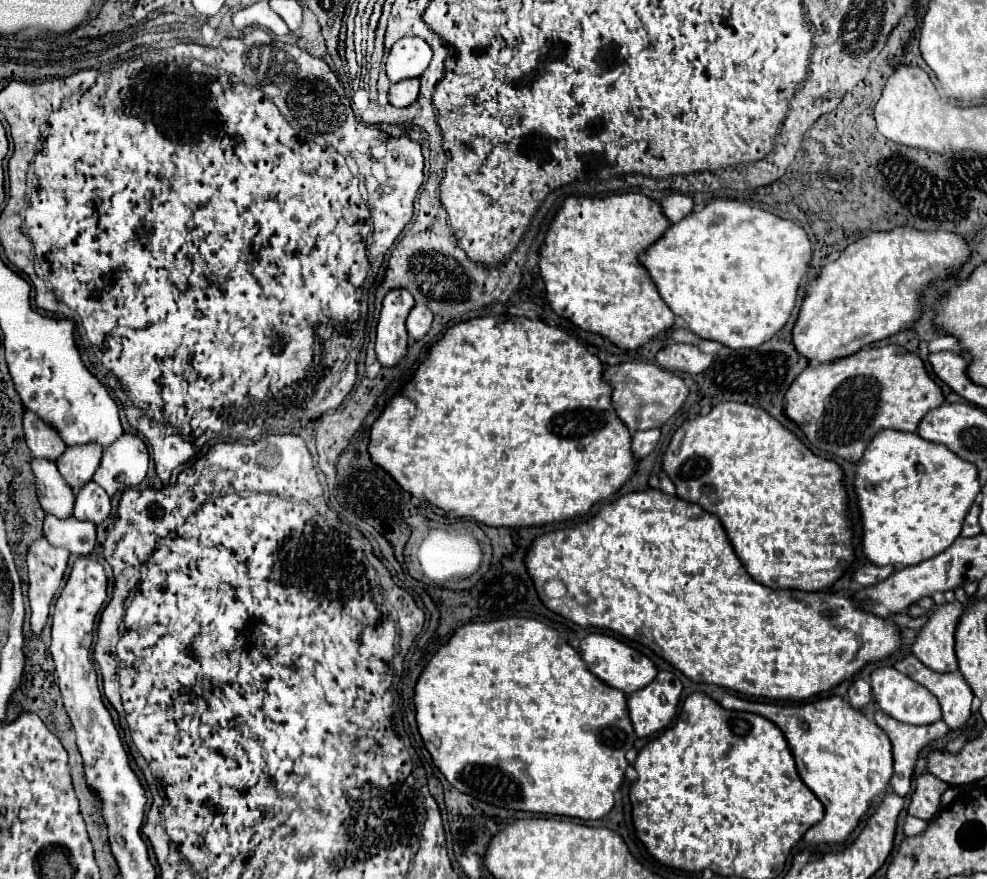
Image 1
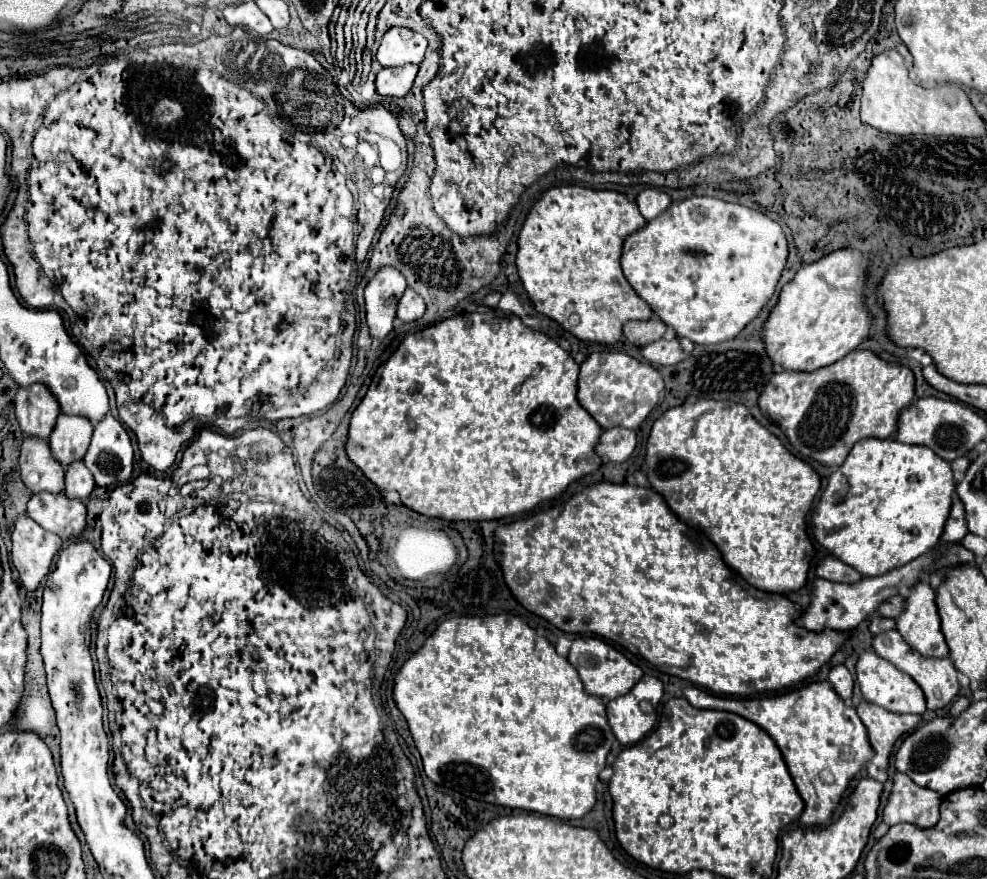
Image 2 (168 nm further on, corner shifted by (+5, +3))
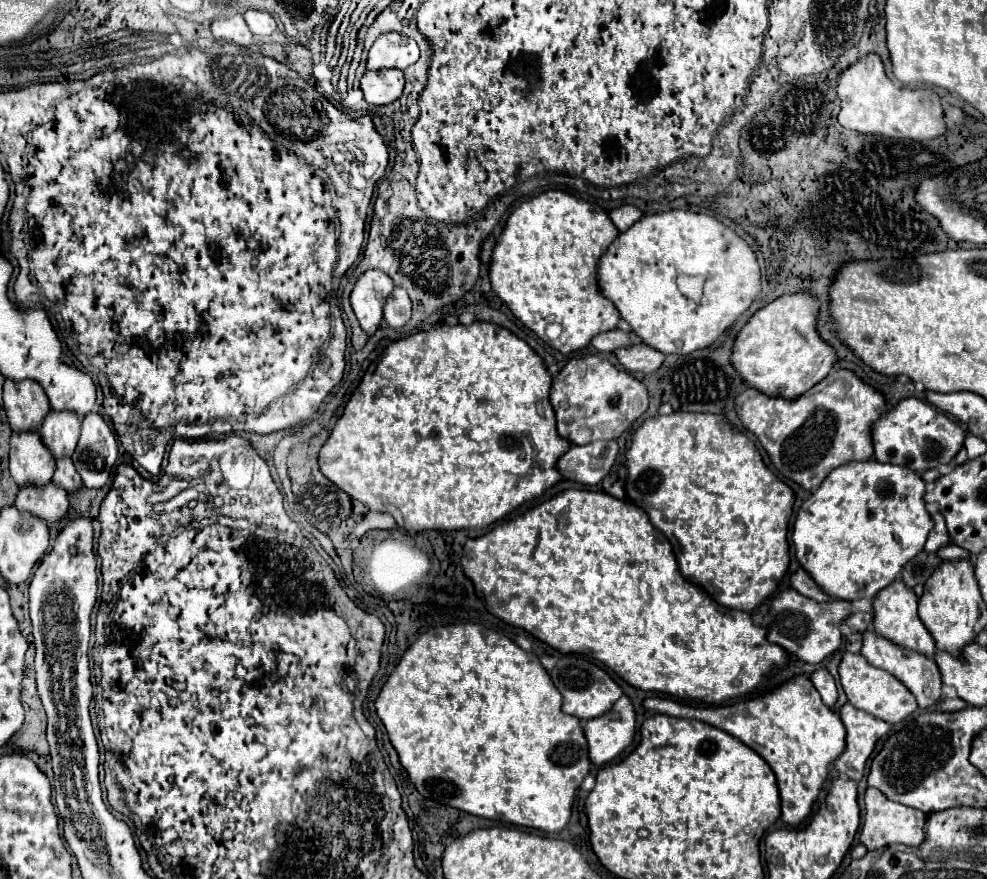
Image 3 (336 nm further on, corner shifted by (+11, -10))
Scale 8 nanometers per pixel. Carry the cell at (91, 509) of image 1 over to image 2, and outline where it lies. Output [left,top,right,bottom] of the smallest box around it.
[66,460,94,500]

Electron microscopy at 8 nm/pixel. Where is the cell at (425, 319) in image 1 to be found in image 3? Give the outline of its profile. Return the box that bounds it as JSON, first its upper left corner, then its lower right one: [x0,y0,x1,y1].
[384,287,412,329]

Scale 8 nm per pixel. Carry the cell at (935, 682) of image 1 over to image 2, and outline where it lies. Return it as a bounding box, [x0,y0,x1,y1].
[872,630,960,710]

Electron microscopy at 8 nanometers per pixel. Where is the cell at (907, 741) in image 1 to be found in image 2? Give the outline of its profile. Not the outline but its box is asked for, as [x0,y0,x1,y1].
[856,700,920,782]

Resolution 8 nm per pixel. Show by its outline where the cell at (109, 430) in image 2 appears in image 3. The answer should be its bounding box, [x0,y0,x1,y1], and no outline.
[72,413,118,491]

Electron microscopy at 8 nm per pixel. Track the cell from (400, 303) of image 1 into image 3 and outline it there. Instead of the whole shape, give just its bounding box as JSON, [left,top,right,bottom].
[350,269,394,337]

